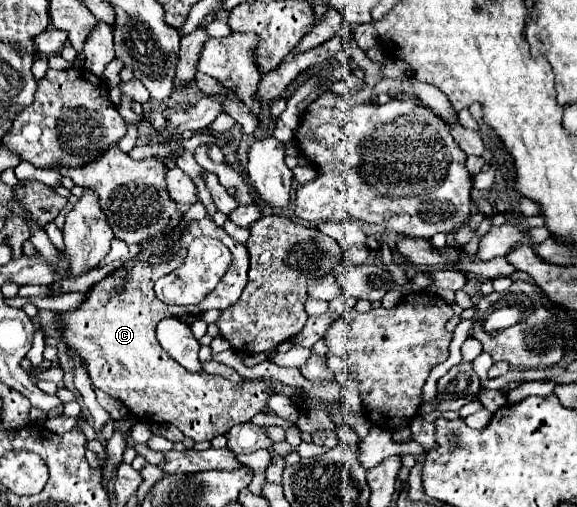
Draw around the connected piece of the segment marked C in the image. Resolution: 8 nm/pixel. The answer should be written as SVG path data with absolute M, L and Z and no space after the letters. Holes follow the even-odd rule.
M200 219L200 221L192 221L182 233L182 239L178 239L178 243L182 243L182 247L186 249L194 239L198 237L214 237L220 239L232 253L232 263L228 273L220 279L220 283L216 285L216 289L212 291L200 303L200 305L193 306L177 306L177 305L162 305L156 295L154 289L150 287L150 283L158 281L158 271L154 271L154 267L150 267L150 253L156 255L158 249L162 249L162 245L158 243L160 237L148 239L140 245L138 255L134 255L132 259L128 259L122 267L118 267L114 273L110 273L106 279L102 279L100 283L92 285L86 293L86 299L82 301L80 307L72 309L72 311L64 311L58 313L56 317L56 327L62 333L62 339L66 343L66 347L82 359L86 373L92 381L92 385L100 391L104 391L106 395L110 395L116 401L122 401L128 411L138 417L140 421L148 421L148 423L168 423L178 427L186 437L190 437L192 441L210 441L216 435L224 435L232 425L238 423L246 423L250 421L250 417L254 417L256 413L260 413L266 407L266 401L270 397L272 391L284 393L290 399L296 397L296 389L286 387L282 383L270 381L270 379L252 379L252 381L242 381L242 383L232 383L224 377L218 375L208 375L204 371L200 373L188 373L184 367L180 367L158 343L156 339L156 325L166 319L166 317L180 317L180 315L204 313L208 309L226 309L230 305L234 305L242 293L242 287L246 285L246 275L248 275L248 251L242 243L236 243L222 227L218 227L212 219ZM122 279L138 279L138 287L122 287Z

